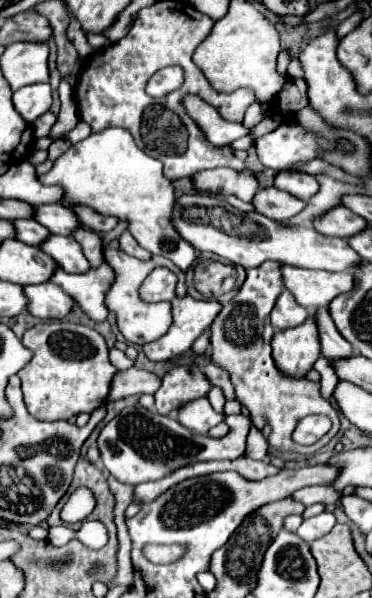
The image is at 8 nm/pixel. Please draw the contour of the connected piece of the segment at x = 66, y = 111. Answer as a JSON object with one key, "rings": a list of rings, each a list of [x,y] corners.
{"rings":[[[60,82],[60,102],[62,102],[62,108],[60,108],[60,114],[58,114],[58,120],[56,124],[52,126],[52,132],[50,132],[50,140],[58,140],[58,138],[66,138],[68,132],[80,122],[80,114],[78,114],[78,108],[74,104],[74,98],[72,98],[72,86],[68,86],[68,82]]]}

